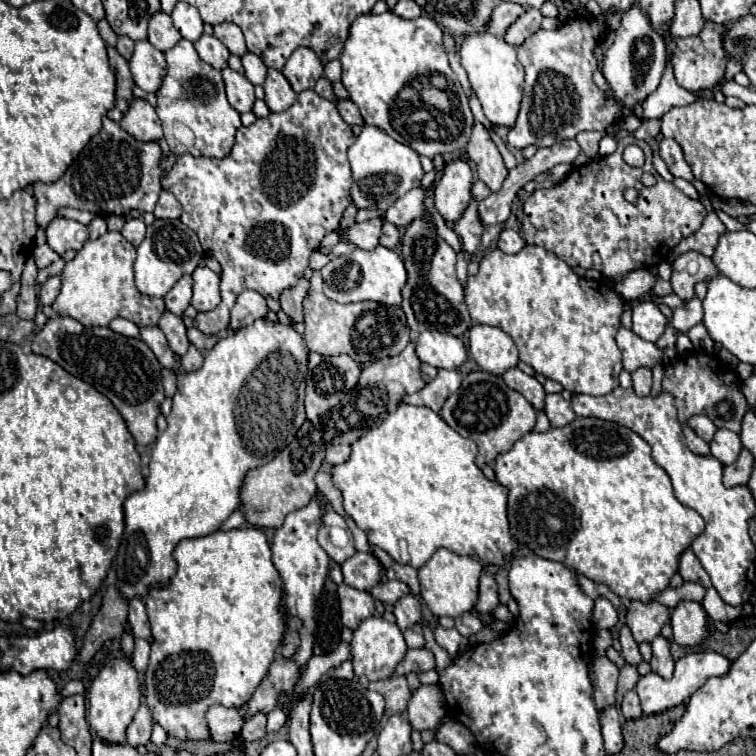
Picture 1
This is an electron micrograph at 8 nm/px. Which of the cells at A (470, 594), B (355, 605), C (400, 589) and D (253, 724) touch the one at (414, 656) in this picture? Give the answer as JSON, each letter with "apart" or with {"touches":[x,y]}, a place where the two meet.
{"A":"apart","B":"apart","C":"apart","D":"apart"}

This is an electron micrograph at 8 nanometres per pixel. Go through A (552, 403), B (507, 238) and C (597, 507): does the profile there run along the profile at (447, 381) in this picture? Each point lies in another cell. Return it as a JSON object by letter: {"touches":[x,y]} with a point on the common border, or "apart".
{"A":"apart","B":"apart","C":"apart"}

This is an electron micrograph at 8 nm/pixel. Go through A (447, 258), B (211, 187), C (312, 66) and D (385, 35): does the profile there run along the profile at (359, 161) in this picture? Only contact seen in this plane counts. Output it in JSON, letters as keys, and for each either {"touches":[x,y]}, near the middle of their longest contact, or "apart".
{"A":"apart","B":{"touches":[350,169]},"C":"apart","D":{"touches":[393,138]}}

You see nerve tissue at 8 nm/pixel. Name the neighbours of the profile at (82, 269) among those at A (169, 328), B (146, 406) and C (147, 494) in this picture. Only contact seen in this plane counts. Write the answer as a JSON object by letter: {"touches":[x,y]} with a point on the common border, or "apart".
{"A":{"touches":[161,316]},"B":{"touches":[80,322]},"C":{"touches":[148,326]}}

